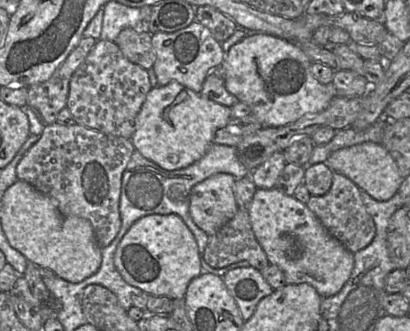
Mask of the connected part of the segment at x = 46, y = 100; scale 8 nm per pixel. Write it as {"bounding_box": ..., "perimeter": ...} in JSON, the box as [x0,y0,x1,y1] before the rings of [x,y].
{"bounding_box":[27,37,97,125],"perimeter":[[[83,37],[48,80],[28,88],[27,106],[31,107],[35,113],[38,113],[41,121],[46,125],[57,122],[58,113],[67,106],[70,80],[96,42],[97,40],[92,37]]]}

